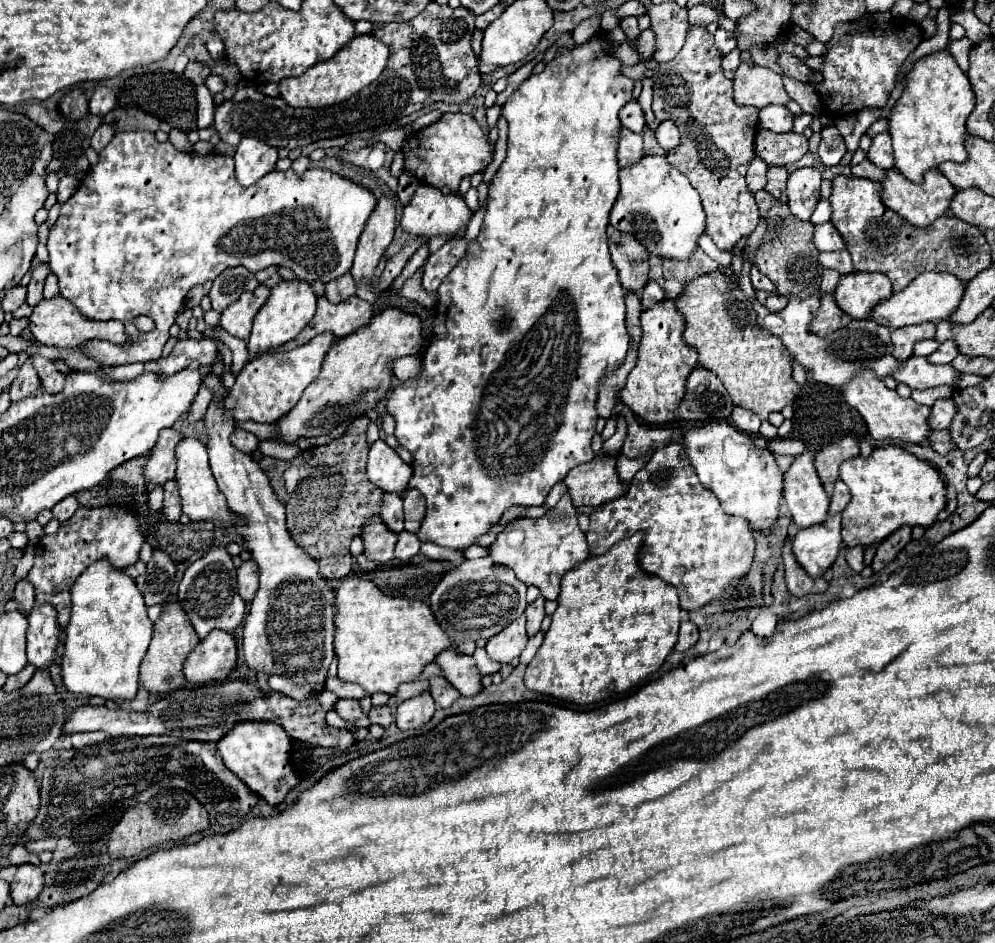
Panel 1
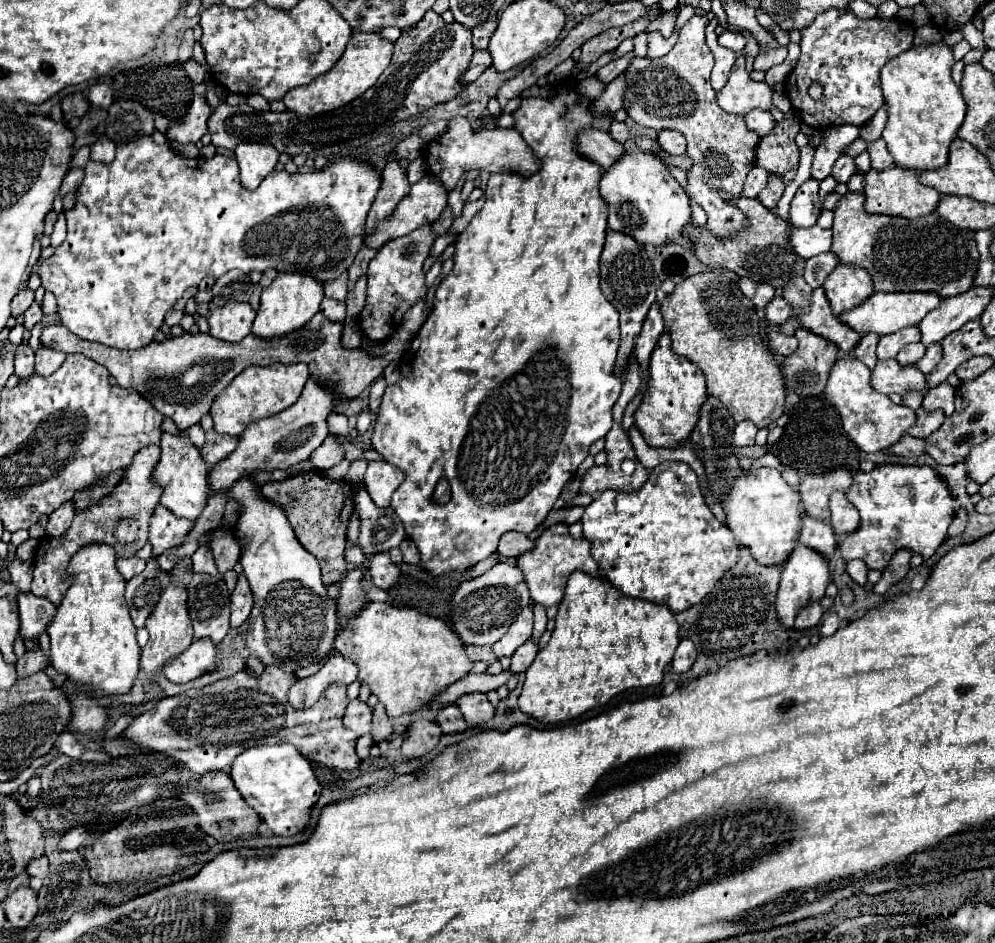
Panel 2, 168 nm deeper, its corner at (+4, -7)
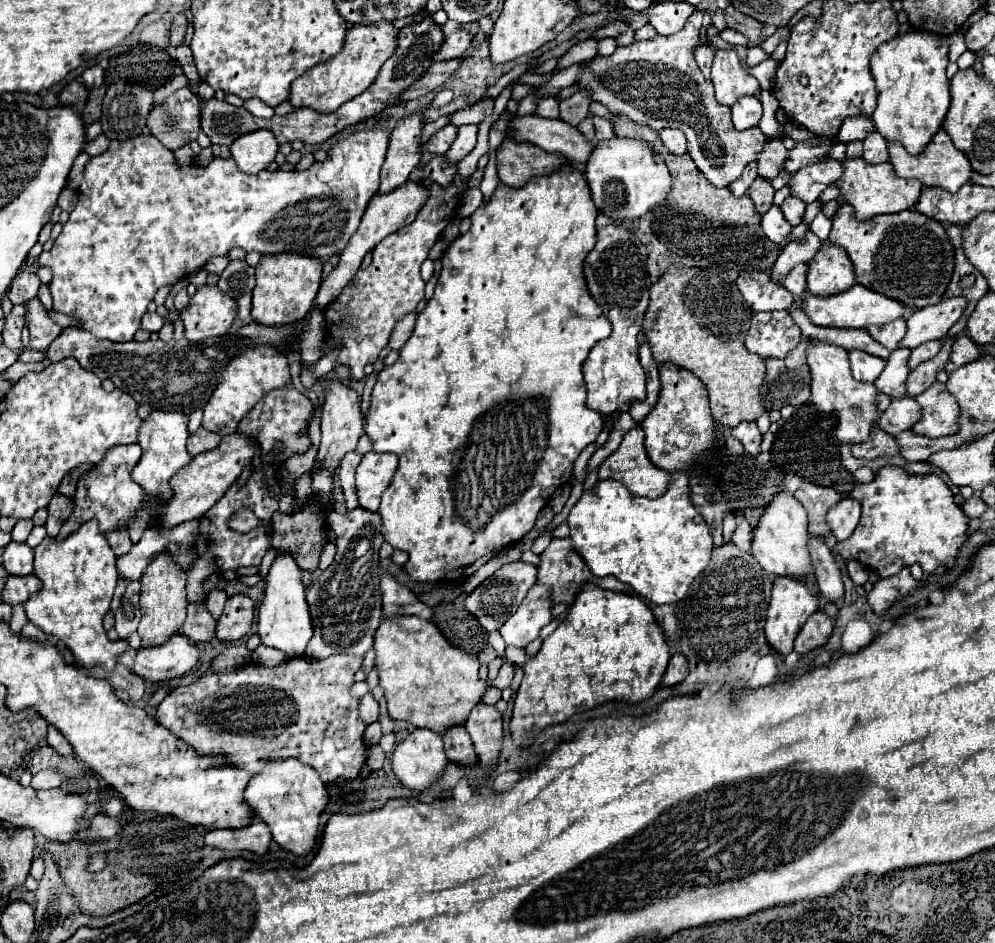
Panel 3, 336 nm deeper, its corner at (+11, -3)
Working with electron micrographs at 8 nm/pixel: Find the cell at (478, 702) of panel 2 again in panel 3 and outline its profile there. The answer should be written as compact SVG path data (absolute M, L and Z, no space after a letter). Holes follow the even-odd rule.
M478 703L470 711L464 727L474 741L482 765L490 769L490 765L496 763L498 753L502 749L502 715L496 707Z

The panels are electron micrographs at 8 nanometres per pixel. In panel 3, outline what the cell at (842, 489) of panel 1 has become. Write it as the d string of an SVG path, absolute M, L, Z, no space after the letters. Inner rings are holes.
M844 497L840 503L830 507L826 521L836 541L844 541L846 537L852 535L852 531L856 529L860 521L860 503L850 497Z

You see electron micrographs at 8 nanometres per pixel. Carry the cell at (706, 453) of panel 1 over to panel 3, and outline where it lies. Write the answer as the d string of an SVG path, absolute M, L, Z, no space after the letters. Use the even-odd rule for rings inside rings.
M778 491L772 501L762 509L758 525L752 529L754 539L752 539L752 555L756 561L762 565L762 569L768 575L792 575L796 579L808 581L814 591L816 589L816 579L814 579L814 569L812 561L806 549L808 541L808 523L806 523L806 511L802 503L788 491Z

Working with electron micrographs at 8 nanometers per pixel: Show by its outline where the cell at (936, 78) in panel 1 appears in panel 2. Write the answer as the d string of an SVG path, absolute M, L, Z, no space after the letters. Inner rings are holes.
M945 41L917 45L897 55L881 69L883 99L887 103L887 125L883 139L895 165L927 171L945 167L949 145L957 137L957 129L965 117L965 101L959 85L951 79L953 51Z

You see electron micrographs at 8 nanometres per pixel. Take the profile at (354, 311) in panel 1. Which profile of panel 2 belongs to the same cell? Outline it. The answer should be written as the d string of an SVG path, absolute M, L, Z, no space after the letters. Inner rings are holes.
M319 311L305 327L293 331L291 335L283 335L281 339L257 339L257 335L249 333L239 343L227 343L205 333L183 333L179 337L169 337L163 343L153 341L135 351L121 351L105 347L101 343L79 339L65 325L49 325L43 329L41 343L63 353L83 353L89 359L101 363L121 387L133 387L135 391L145 395L145 399L149 399L149 403L153 403L157 411L171 417L175 425L185 431L191 425L199 423L205 413L209 413L215 397L231 383L231 379L235 379L235 375L239 375L249 365L269 365L275 361L281 361L285 365L307 363L313 381L317 381L321 387L327 387L341 401L351 401L357 399L363 389L369 387L379 375L383 375L385 367L391 361L401 359L411 343L411 333L407 333L405 329L397 329L387 339L383 355L369 357L361 349L343 349L341 331L343 323L333 323Z

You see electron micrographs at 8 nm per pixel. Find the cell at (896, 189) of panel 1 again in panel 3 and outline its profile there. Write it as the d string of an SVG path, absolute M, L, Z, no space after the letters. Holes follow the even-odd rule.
M862 157L844 159L844 173L842 173L842 179L838 179L836 185L842 191L842 199L848 201L854 207L856 217L860 221L870 219L874 215L882 215L882 213L900 213L904 209L912 209L918 201L918 195L922 193L922 183L918 179L898 177L894 173L894 167L892 167L890 161L870 165Z

